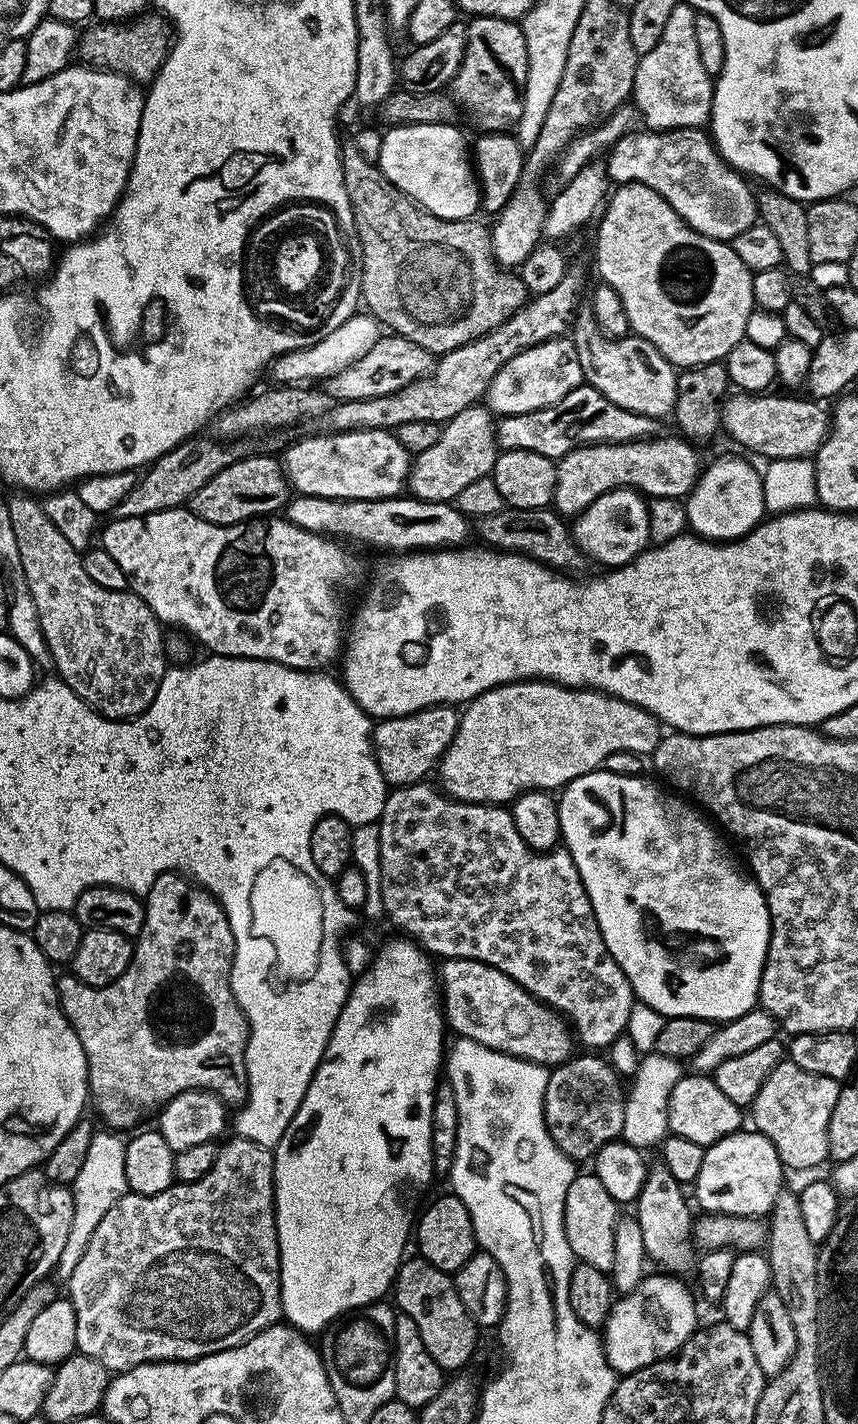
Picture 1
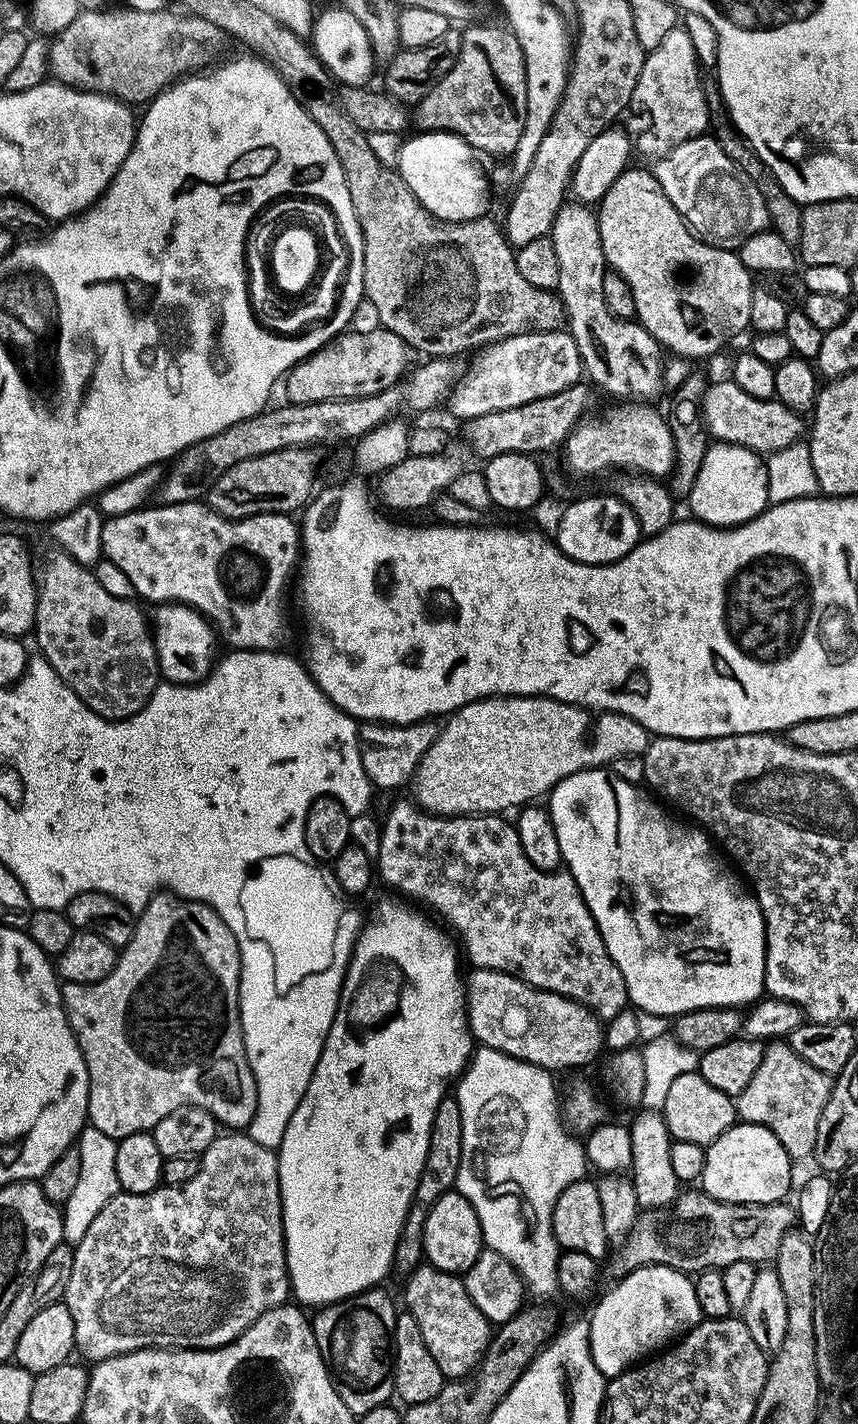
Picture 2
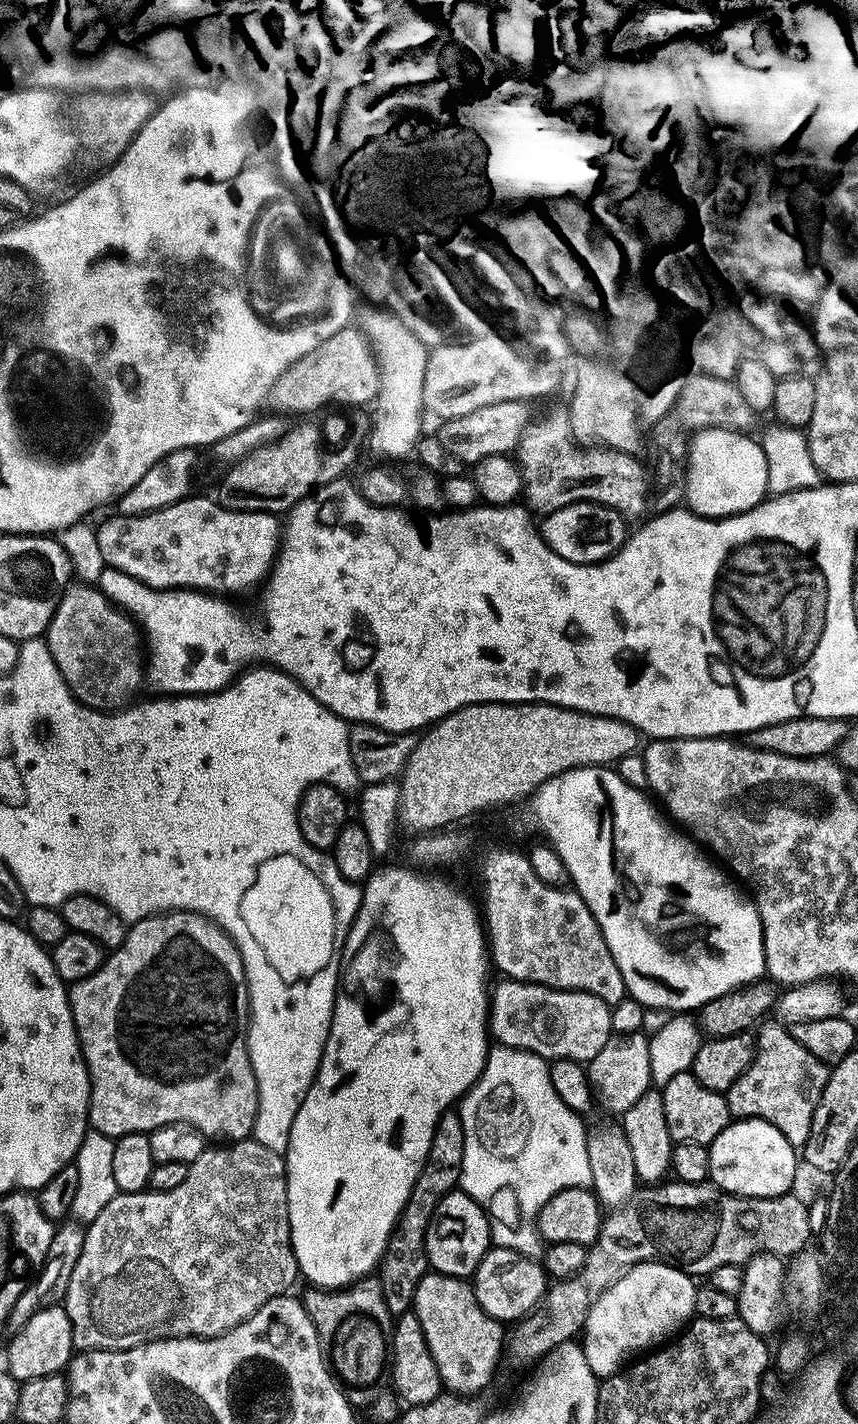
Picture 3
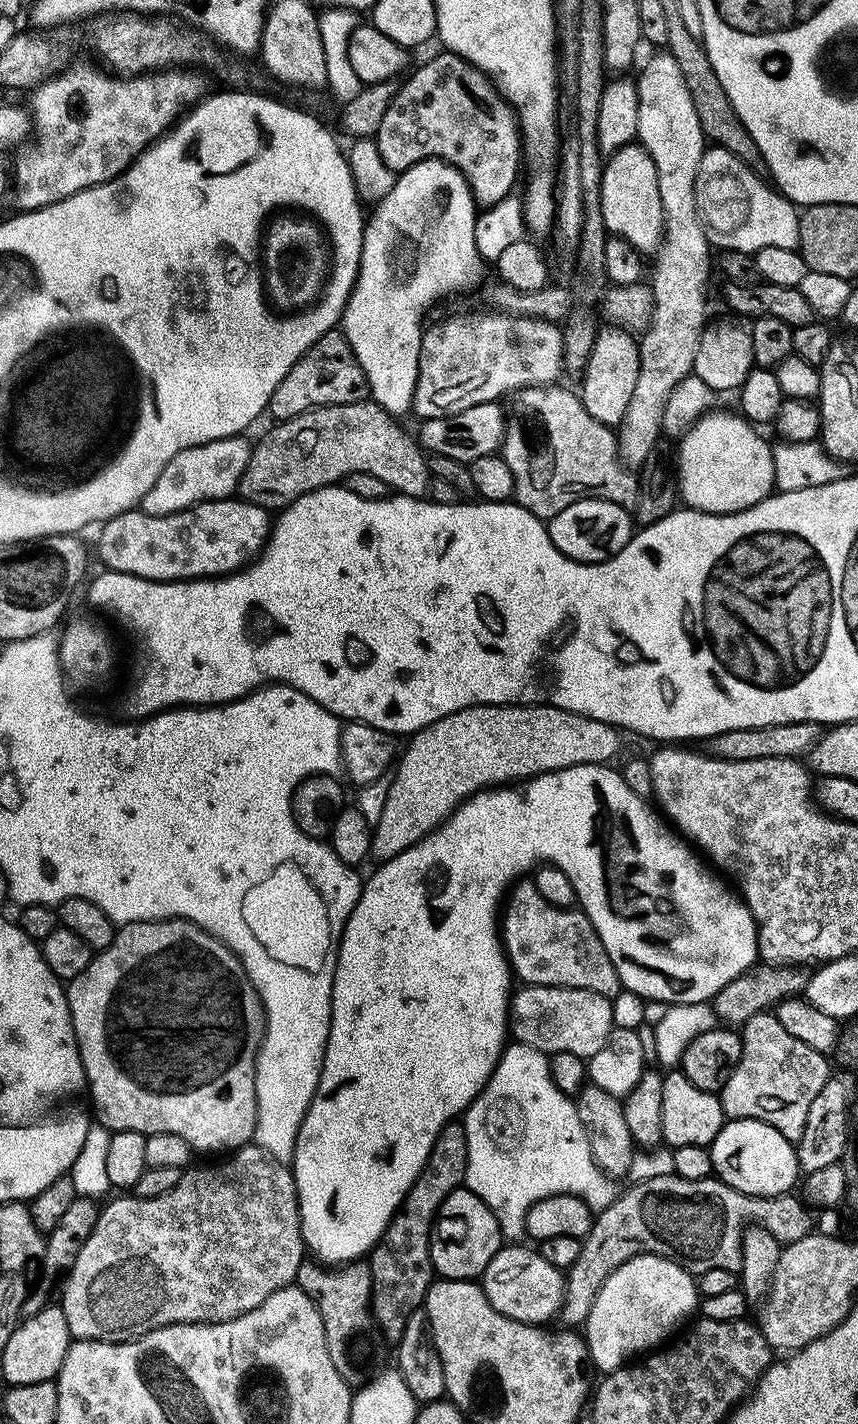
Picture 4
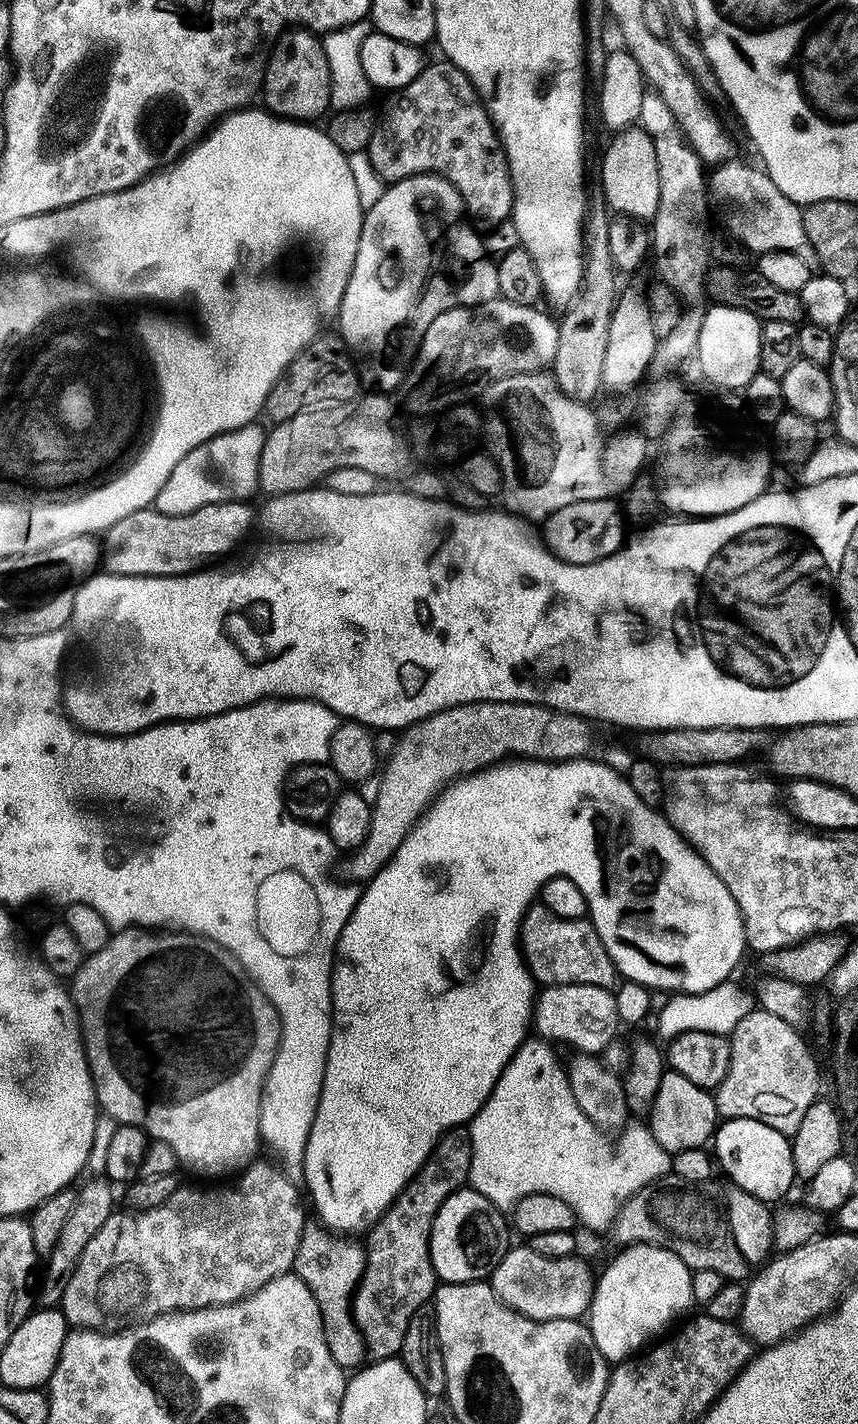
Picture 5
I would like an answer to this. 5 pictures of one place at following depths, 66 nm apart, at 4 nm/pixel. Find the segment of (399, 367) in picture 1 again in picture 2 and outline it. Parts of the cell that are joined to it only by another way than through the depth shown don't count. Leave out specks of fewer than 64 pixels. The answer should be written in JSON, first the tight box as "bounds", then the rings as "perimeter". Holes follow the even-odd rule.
{"bounds":[283,326,409,404],"perimeter":[[[379,326],[373,328],[373,332],[345,331],[336,339],[328,341],[313,356],[307,356],[293,365],[283,381],[284,392],[288,395],[285,397],[293,404],[313,404],[327,400],[362,398],[378,394],[391,384],[401,383],[409,367],[408,343],[387,328]],[[404,367],[406,367],[405,372]]]}

